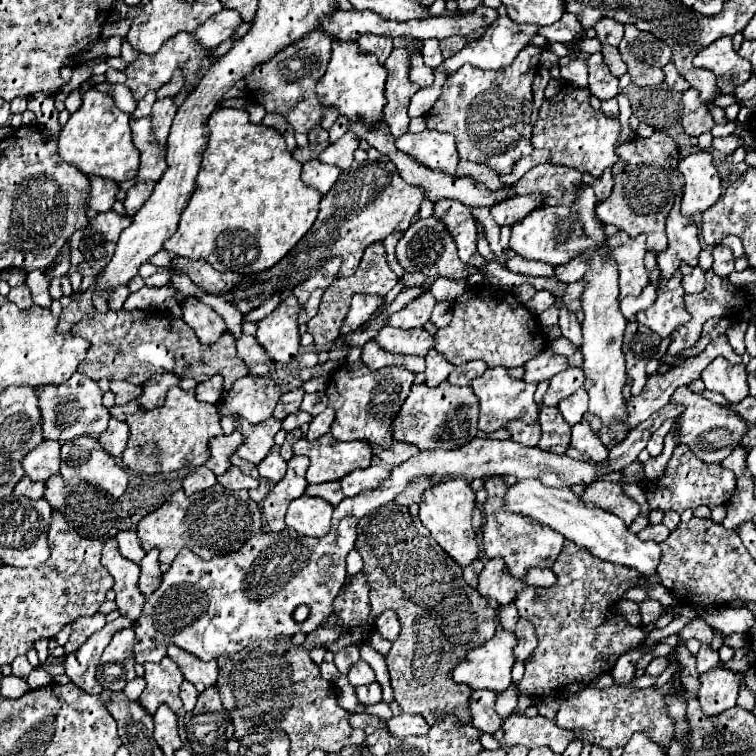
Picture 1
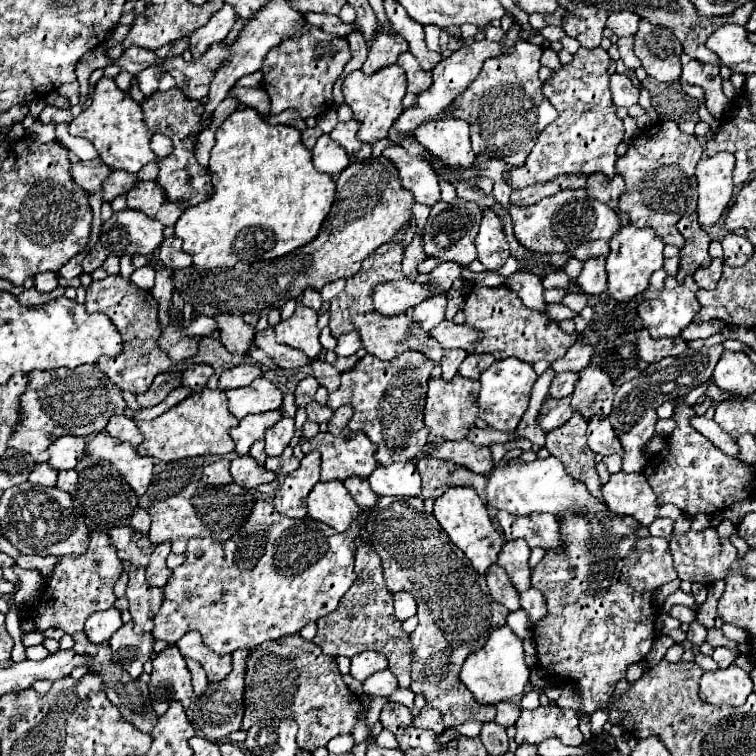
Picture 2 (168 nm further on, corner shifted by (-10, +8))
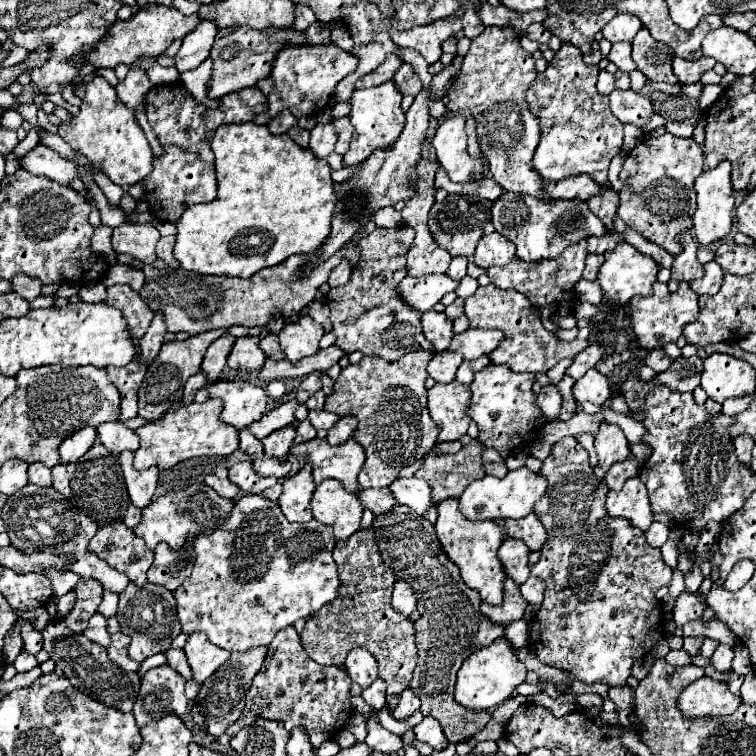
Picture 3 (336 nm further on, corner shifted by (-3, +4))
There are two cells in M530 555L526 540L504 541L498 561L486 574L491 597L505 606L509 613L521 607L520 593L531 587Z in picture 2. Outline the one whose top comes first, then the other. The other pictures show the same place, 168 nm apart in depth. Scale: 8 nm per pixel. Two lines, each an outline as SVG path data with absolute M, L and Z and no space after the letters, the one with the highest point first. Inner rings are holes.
M523 539L504 541L502 550L498 554L496 563L507 571L517 593L526 592L531 587L530 555L531 549Z
M497 563L493 564L486 574L486 581L493 600L509 610L509 613L521 607L520 593L513 586L507 571Z

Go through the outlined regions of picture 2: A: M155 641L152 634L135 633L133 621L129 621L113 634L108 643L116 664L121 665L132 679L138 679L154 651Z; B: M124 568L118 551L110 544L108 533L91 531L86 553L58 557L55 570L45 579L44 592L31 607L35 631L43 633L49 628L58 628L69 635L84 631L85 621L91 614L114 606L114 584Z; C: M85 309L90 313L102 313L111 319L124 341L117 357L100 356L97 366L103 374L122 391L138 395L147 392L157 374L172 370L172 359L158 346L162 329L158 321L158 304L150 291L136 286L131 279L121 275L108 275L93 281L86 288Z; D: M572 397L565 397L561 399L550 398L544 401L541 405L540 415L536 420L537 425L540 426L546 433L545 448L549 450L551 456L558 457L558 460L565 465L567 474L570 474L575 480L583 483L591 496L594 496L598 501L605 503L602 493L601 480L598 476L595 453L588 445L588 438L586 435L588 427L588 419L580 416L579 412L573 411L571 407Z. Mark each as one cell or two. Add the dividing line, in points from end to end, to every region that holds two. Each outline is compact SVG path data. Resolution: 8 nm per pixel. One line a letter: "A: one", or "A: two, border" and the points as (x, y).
A: one
B: one
C: one
D: two, border (574, 411), (565, 423), (546, 433)

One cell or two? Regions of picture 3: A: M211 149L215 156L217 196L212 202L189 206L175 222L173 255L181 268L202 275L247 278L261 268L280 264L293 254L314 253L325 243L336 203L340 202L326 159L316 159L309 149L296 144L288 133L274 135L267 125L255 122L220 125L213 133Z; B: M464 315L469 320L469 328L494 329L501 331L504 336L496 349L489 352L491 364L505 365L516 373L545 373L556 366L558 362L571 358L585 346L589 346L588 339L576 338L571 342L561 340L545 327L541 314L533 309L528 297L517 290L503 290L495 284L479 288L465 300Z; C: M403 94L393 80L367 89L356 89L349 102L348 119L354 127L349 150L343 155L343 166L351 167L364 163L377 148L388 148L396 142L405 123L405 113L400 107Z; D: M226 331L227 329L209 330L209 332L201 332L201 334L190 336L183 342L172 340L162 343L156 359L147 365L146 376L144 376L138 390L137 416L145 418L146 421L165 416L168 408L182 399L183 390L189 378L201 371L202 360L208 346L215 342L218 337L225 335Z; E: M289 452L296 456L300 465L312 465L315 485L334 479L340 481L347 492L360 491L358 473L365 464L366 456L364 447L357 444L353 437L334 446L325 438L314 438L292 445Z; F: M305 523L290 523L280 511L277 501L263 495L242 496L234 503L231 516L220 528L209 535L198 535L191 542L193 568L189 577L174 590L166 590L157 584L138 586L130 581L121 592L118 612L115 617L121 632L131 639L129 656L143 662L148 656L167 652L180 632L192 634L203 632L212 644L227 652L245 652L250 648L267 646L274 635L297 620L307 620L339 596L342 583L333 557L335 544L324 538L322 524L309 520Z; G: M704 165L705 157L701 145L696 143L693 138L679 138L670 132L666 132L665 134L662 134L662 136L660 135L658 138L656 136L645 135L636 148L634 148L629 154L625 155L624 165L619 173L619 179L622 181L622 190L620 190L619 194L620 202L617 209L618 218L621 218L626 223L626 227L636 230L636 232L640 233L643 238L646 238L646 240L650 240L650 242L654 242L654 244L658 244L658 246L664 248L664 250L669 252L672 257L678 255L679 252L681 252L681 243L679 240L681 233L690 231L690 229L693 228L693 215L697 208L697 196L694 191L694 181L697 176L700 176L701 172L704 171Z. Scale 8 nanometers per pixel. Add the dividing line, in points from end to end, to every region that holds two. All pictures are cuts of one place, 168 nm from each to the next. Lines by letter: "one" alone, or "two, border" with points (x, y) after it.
A: one
B: one
C: one
D: one
E: one
F: two, border (173, 593), (176, 619), (179, 622), (181, 631)
G: one

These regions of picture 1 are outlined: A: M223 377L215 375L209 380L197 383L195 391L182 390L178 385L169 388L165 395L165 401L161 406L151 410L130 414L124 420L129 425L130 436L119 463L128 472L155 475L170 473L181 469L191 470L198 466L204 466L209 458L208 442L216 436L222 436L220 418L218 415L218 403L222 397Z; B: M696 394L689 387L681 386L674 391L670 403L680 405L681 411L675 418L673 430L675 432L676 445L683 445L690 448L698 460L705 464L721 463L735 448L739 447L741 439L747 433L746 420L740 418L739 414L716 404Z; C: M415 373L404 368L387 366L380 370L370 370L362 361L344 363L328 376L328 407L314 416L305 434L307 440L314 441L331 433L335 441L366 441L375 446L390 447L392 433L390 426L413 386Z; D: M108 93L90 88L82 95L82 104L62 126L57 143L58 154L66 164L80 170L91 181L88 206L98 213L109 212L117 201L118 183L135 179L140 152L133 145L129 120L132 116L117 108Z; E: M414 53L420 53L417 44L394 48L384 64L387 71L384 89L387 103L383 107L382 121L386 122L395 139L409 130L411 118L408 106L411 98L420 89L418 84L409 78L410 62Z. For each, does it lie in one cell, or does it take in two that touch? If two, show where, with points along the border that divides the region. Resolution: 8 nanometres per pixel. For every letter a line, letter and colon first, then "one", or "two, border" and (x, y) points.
A: two, border (194, 391), (197, 399), (216, 404)
B: one
C: two, border (328, 407), (334, 411), (334, 417), (329, 429), (330, 432)
D: two, border (89, 177), (99, 175), (118, 182)
E: one

